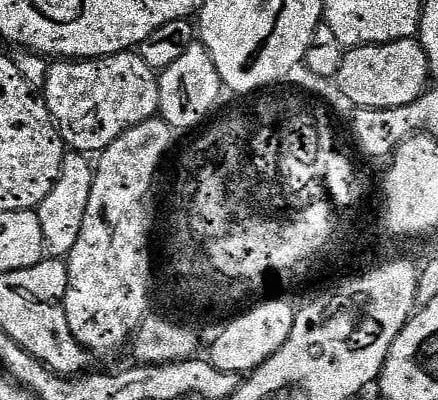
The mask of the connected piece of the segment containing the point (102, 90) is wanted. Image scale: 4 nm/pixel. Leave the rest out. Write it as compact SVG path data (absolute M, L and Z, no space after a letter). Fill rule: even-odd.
M136 51L89 61L56 59L49 64L42 100L69 150L99 155L130 127L159 114L160 83L157 70L149 67Z

